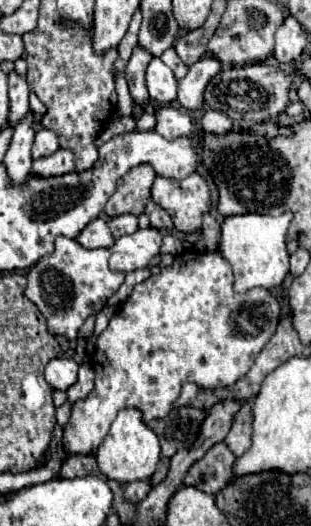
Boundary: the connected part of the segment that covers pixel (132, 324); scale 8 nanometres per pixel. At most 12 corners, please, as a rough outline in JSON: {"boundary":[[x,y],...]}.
{"boundary":[[187,250],[99,334],[63,428],[95,454],[119,410],[227,388],[279,322],[267,288]]}

